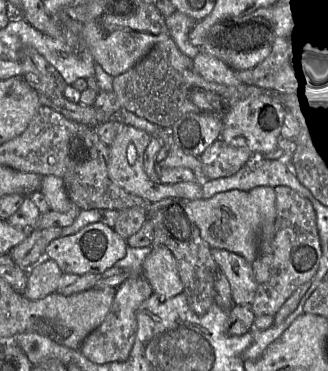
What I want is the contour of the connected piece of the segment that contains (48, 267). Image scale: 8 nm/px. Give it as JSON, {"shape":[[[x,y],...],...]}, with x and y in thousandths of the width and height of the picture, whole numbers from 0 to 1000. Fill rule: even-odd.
{"shape":[[[134,693],[85,728],[82,768],[67,795],[88,809],[134,803],[171,787],[189,741],[171,706]]]}

